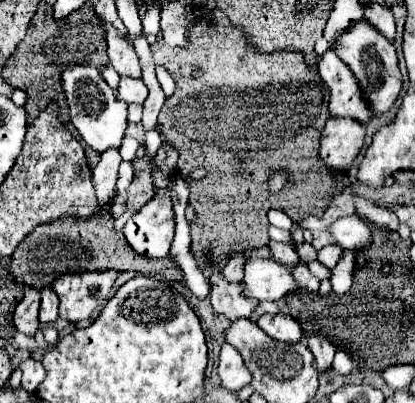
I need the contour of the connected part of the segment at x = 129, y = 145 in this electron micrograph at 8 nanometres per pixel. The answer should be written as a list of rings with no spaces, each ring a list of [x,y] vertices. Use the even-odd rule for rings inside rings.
[[[123,139],[123,143],[121,143],[121,149],[119,149],[121,153],[121,157],[123,157],[123,161],[131,161],[133,157],[135,157],[135,151],[139,149],[139,141],[137,139]]]

